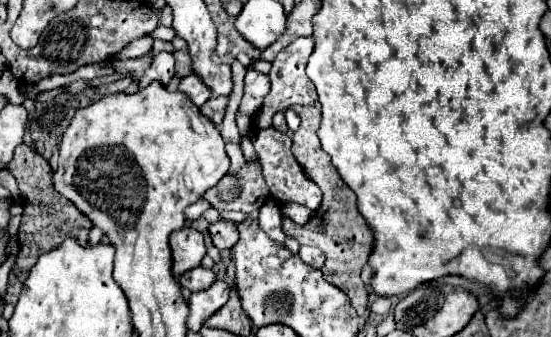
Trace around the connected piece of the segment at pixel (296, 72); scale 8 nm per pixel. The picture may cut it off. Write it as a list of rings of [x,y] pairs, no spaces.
[[[300,37],[296,41],[292,41],[288,47],[284,47],[276,59],[272,61],[272,69],[268,73],[270,77],[270,83],[272,83],[272,89],[270,93],[264,97],[264,103],[262,107],[256,111],[256,115],[252,117],[254,119],[254,127],[256,129],[266,129],[270,127],[272,123],[272,117],[274,113],[278,111],[286,111],[288,107],[292,105],[312,105],[316,101],[316,89],[312,85],[312,81],[308,79],[306,75],[306,63],[308,63],[308,57],[314,49],[314,43],[312,43],[312,37]]]

